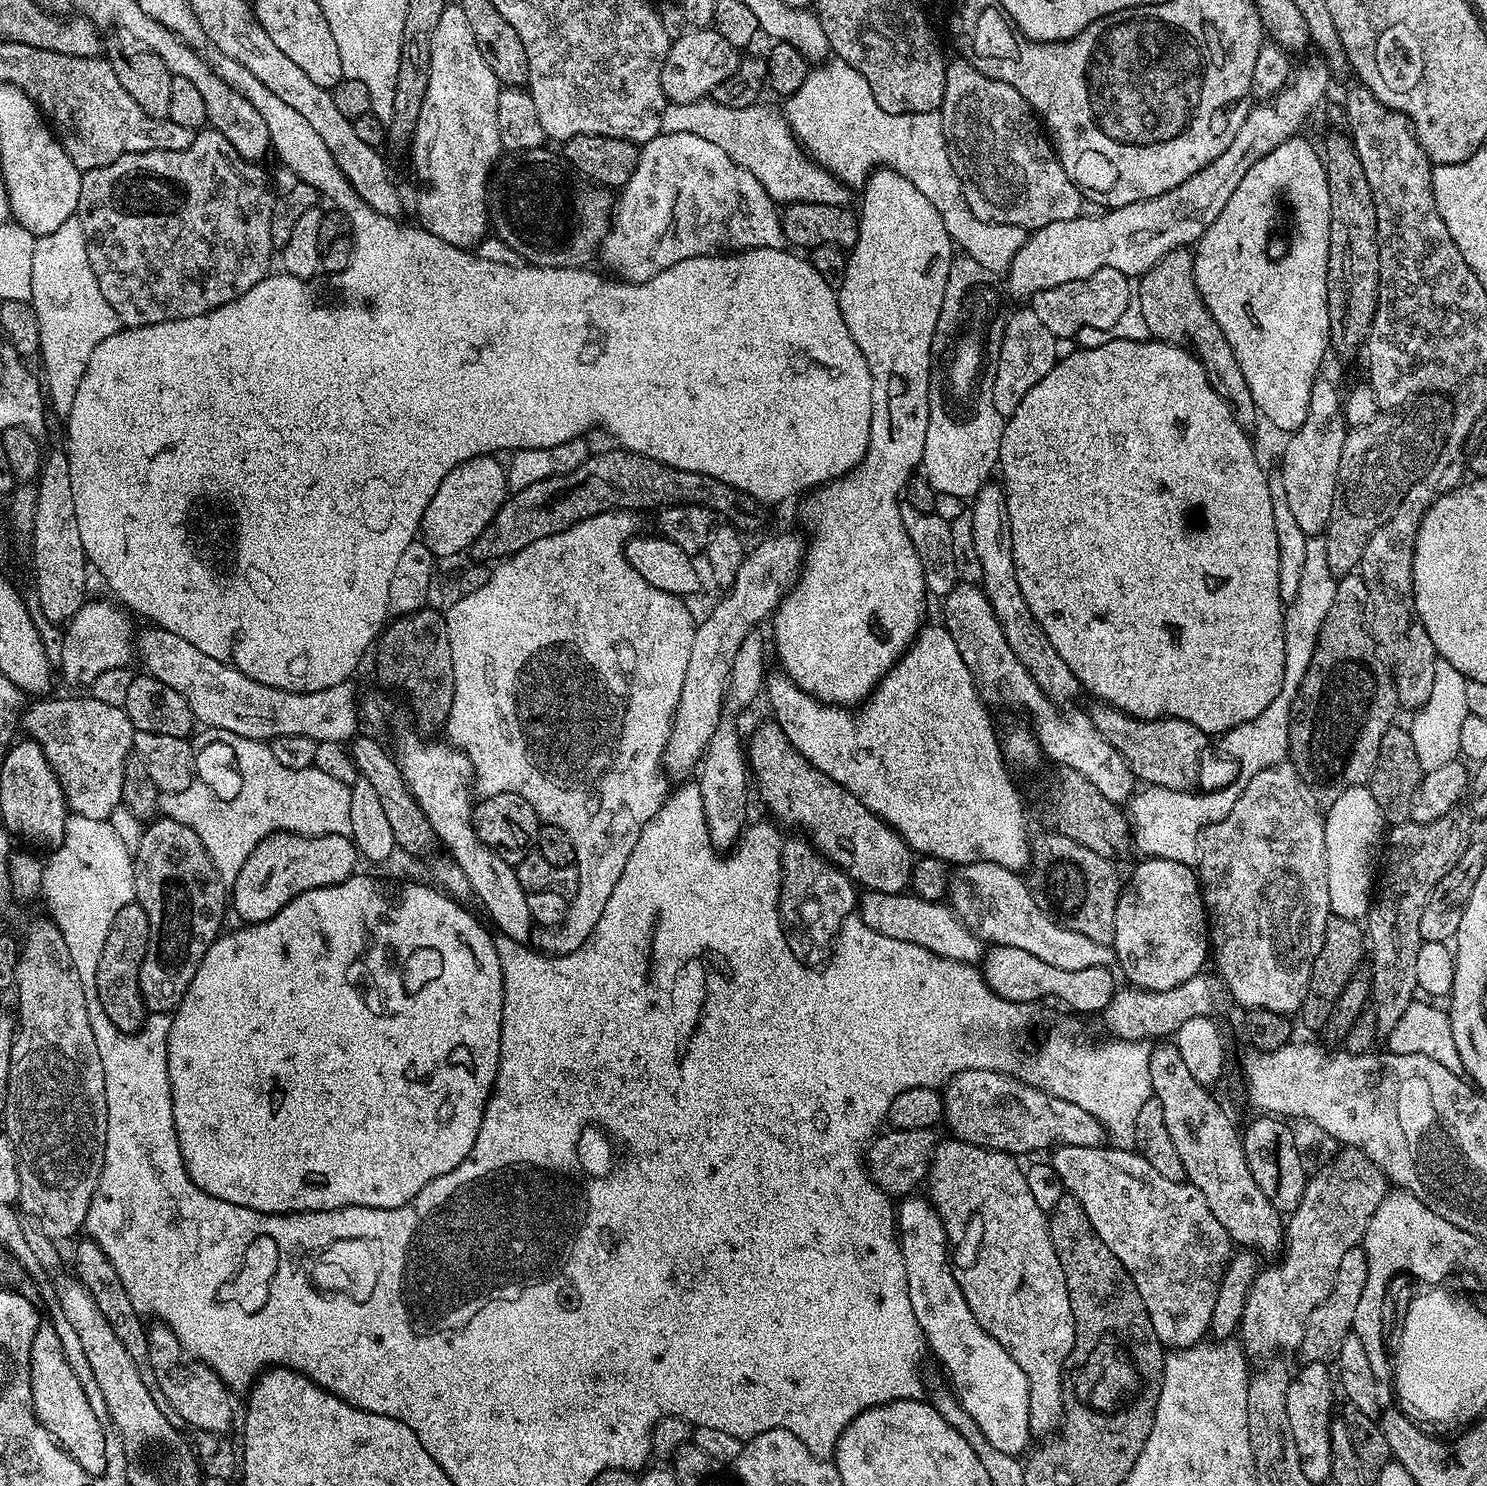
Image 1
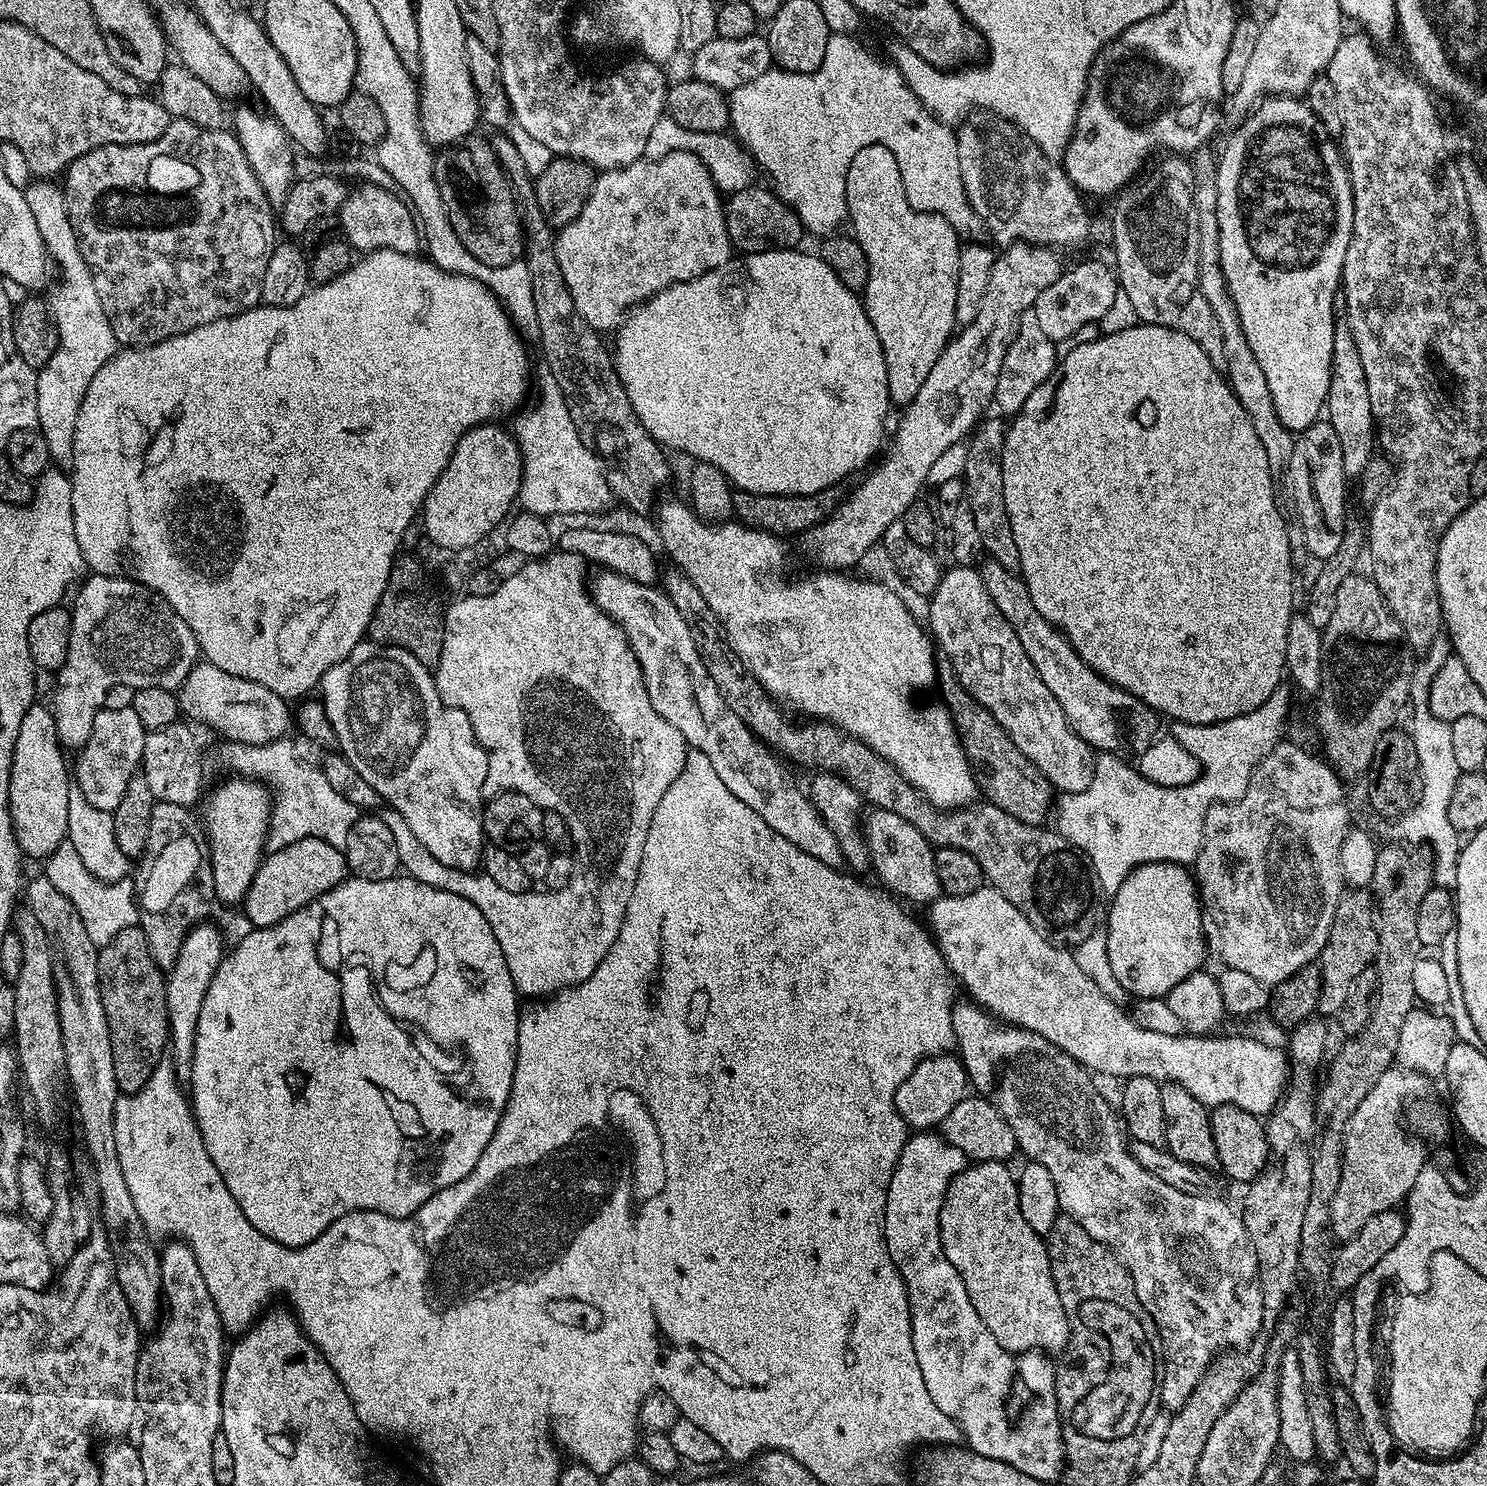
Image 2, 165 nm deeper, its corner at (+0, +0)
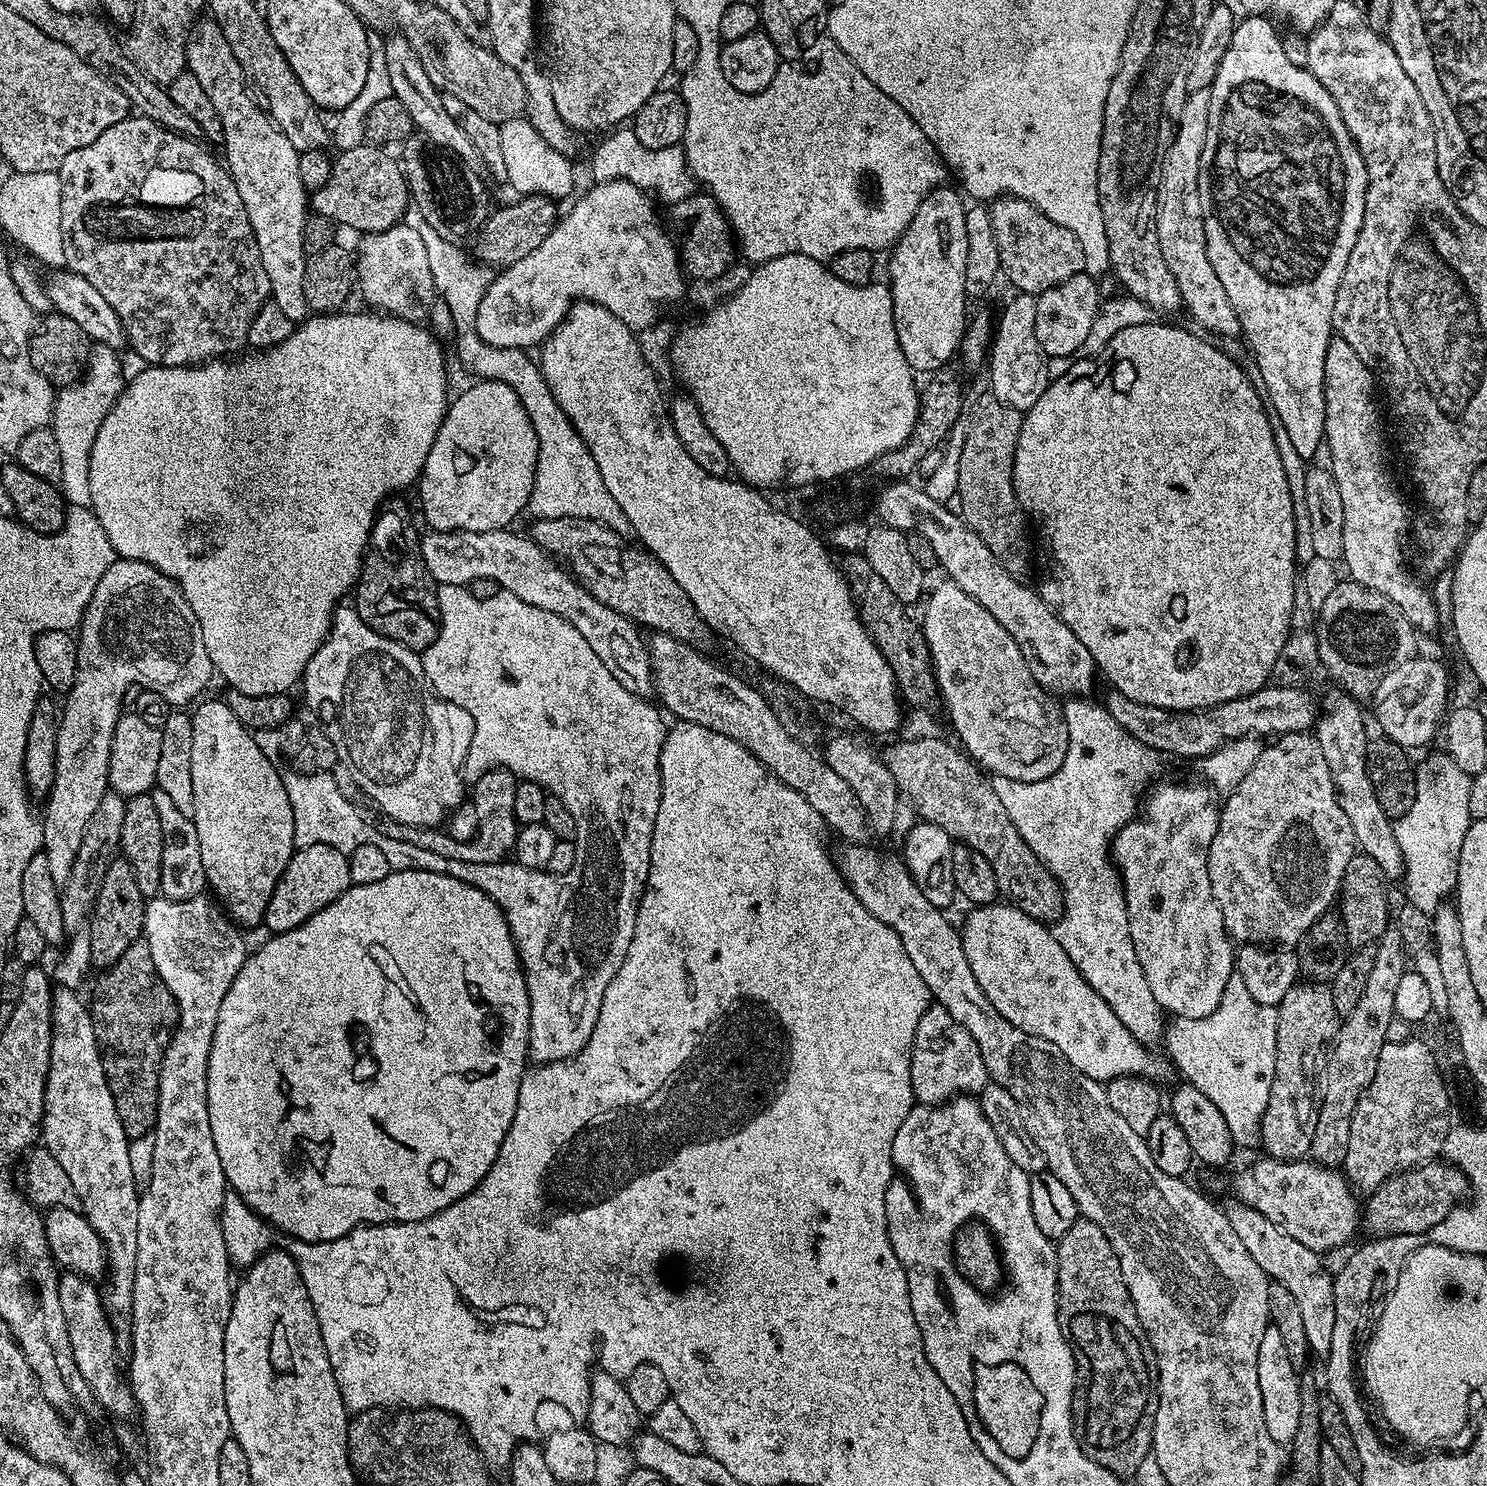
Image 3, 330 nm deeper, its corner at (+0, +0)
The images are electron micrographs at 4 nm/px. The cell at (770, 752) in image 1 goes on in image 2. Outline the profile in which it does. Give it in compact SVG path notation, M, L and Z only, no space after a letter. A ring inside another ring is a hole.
M872 808L863 817L862 831L864 841L868 844L868 858L871 871L896 896L909 900L912 904L927 906L934 900L940 899L940 883L938 870L934 870L936 857L933 845L928 843L922 834L906 818L898 818L898 814L890 814L890 810Z

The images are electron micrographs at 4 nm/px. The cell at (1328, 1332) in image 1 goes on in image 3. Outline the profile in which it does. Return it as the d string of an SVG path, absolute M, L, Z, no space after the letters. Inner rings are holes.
M1447 1162L1420 1164L1390 1177L1382 1186L1367 1197L1362 1208L1362 1228L1372 1236L1411 1236L1423 1237L1452 1208L1457 1207L1469 1195L1470 1185L1464 1171Z

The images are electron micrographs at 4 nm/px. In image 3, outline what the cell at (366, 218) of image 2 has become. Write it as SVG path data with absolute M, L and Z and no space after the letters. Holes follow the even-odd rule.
M401 222L386 230L365 232L359 239L360 245L354 248L358 257L354 264L354 276L358 281L358 292L368 303L365 305L369 309L397 316L399 320L427 321L428 311L432 303L437 303L438 297L434 278L430 274L426 245L418 230Z

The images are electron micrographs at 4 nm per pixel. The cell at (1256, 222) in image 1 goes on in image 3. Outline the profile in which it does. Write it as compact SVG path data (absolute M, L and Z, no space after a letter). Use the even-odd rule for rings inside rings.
M1265 15L1246 17L1237 23L1234 34L1230 38L1230 46L1218 66L1218 74L1214 78L1212 87L1208 89L1210 118L1206 126L1206 146L1202 146L1198 190L1202 202L1206 252L1210 254L1210 266L1214 266L1214 274L1218 274L1227 296L1230 297L1230 306L1234 306L1234 314L1238 314L1243 339L1248 339L1248 344L1256 355L1256 368L1260 371L1261 380L1259 383L1262 388L1264 383L1263 391L1266 393L1267 403L1275 419L1280 420L1282 426L1286 426L1286 435L1290 437L1294 450L1298 450L1300 457L1308 462L1319 448L1321 451L1325 443L1326 398L1323 390L1323 370L1326 367L1327 346L1334 337L1332 330L1334 298L1338 294L1338 286L1346 270L1350 250L1354 250L1354 242L1362 226L1368 175L1366 166L1362 162L1362 154L1350 138L1342 122L1342 114L1338 114L1338 106L1334 98L1330 98L1326 86L1322 86L1322 82L1318 82L1318 78L1314 78L1312 72L1307 68L1294 66L1286 58L1282 48L1281 33L1276 32L1275 26L1269 20Z

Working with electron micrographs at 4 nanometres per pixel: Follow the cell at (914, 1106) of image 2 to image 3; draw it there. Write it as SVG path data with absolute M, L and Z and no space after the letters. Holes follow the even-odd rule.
M929 1003L928 1009L918 1022L918 1030L914 1030L914 1042L910 1045L908 1057L908 1086L916 1104L947 1104L961 1094L978 1094L989 1083L986 1062L982 1062L982 1050L978 1050L978 1042L941 1004Z

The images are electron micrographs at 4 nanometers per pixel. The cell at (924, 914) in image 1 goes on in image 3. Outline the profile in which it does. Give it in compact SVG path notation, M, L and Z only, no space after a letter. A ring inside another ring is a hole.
M1011 902L982 904L971 911L962 927L966 962L970 962L982 994L990 998L990 1006L1010 1026L1058 1046L1066 1062L1086 1078L1107 1082L1119 1076L1142 1076L1160 1082L1167 1074L1167 1062L1156 1050L1138 1043L1118 1022L1114 1010L1070 962L1070 954L1062 950L1047 923L1030 918Z

